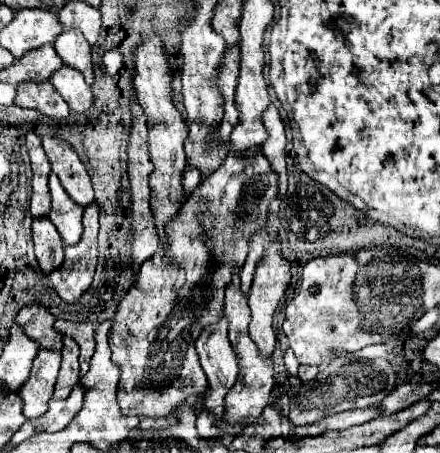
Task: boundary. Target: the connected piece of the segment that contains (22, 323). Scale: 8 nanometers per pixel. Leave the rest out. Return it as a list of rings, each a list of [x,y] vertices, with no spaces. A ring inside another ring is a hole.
[[[38,304],[24,306],[16,316],[16,324],[40,348],[54,352],[62,348],[62,334],[54,330],[54,316],[44,306]]]

